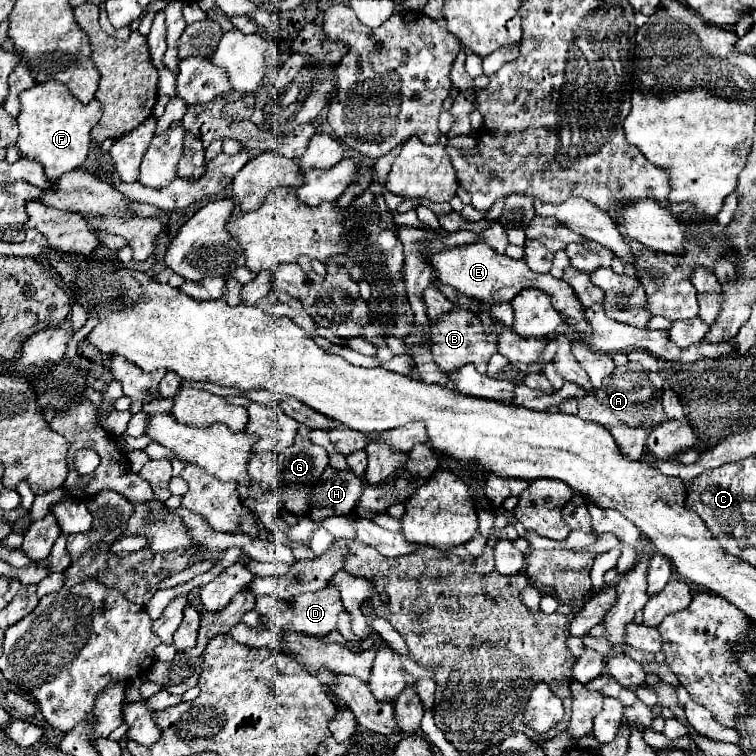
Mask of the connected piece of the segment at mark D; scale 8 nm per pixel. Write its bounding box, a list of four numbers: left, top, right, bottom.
[283,586,343,636]

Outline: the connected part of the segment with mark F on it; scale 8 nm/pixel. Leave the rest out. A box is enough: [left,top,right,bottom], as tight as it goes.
[17,80,101,182]

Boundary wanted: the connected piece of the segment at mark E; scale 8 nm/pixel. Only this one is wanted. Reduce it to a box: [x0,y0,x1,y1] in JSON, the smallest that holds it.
[417,240,587,330]

